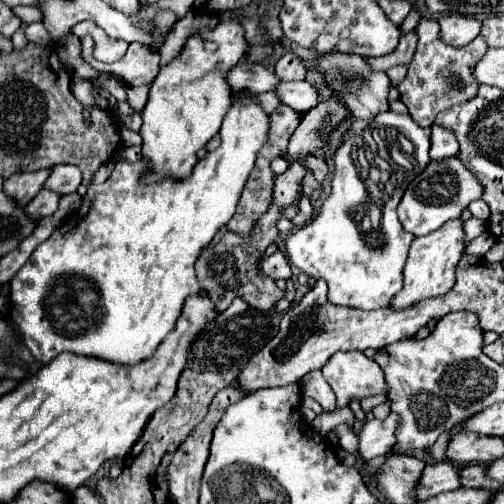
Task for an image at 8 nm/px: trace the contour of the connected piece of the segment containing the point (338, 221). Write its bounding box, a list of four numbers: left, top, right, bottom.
[283,110,431,310]

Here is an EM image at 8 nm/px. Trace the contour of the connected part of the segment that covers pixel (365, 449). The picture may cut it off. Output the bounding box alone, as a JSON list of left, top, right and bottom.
[359,414,397,462]

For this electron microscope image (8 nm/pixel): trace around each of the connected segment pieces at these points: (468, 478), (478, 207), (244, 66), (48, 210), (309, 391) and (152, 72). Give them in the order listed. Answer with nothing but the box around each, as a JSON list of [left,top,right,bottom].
[[459,464,501,490],[469,200,489,220],[225,60,279,94],[25,190,59,220],[299,370,335,412],[83,36,159,86]]

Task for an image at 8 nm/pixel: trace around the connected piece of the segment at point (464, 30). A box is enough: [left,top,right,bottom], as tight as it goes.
[439,14,481,46]

